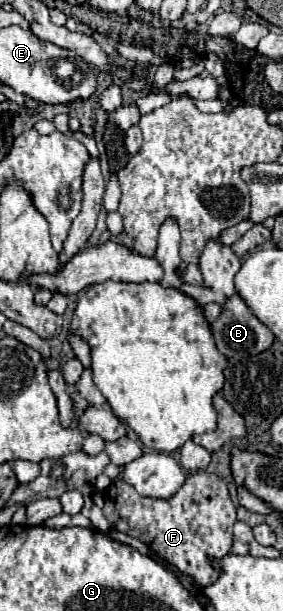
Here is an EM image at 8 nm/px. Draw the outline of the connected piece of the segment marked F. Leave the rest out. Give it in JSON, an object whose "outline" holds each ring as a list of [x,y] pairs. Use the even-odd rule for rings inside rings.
{"outline":[[[190,473],[184,485],[170,499],[142,497],[122,479],[114,479],[104,495],[104,517],[116,531],[140,539],[158,557],[174,565],[178,571],[194,577],[202,587],[218,579],[218,569],[210,567],[206,557],[224,557],[232,547],[232,525],[236,523],[236,507],[228,495],[226,483],[214,473]]]}

